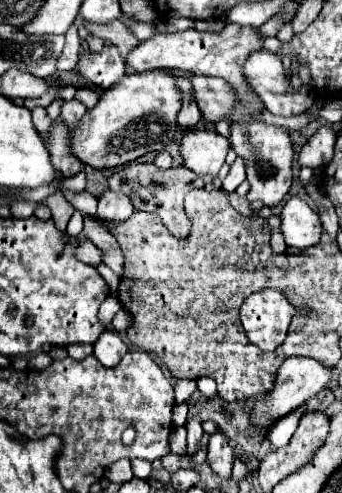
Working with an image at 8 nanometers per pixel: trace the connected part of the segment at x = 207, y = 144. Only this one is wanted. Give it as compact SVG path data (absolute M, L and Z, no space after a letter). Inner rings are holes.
M194 129L182 137L182 157L184 165L192 169L204 183L210 183L218 177L218 171L224 165L230 141L212 129Z

